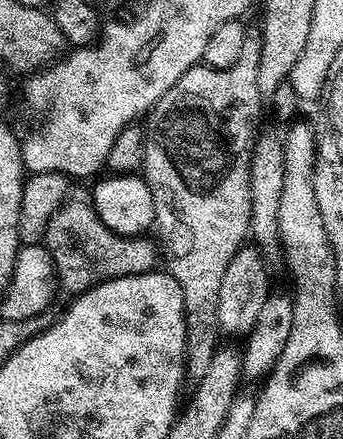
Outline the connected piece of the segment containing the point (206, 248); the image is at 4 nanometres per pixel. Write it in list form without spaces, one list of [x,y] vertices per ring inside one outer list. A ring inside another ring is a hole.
[[[248,35],[241,50],[241,58],[228,68],[211,68],[198,63],[185,70],[165,94],[151,107],[145,117],[143,133],[143,165],[141,175],[153,194],[154,227],[159,228],[158,243],[167,251],[166,271],[181,286],[185,314],[185,376],[198,382],[205,378],[209,362],[220,347],[221,333],[217,322],[217,294],[225,266],[236,250],[244,247],[251,226],[250,158],[259,128],[259,115],[265,106],[264,97],[257,90],[257,62],[261,58],[261,39]]]

